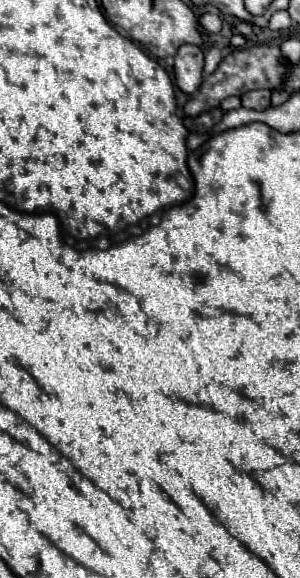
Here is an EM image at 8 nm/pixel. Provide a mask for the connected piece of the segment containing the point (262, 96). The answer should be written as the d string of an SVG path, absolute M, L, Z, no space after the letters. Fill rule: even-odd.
M249 91L241 97L241 103L245 109L255 109L255 111L265 111L271 107L271 91Z

